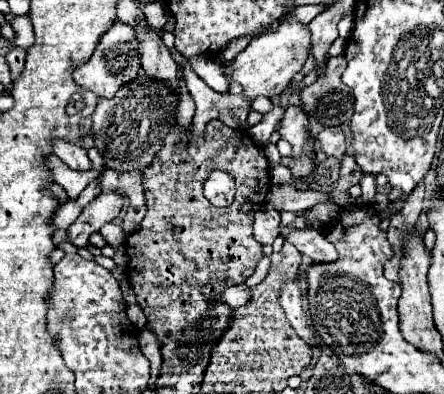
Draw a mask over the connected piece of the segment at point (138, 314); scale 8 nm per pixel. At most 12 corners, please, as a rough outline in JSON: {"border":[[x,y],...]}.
{"border":[[129,304],[126,314],[137,330],[142,330],[147,318],[142,308]]}

